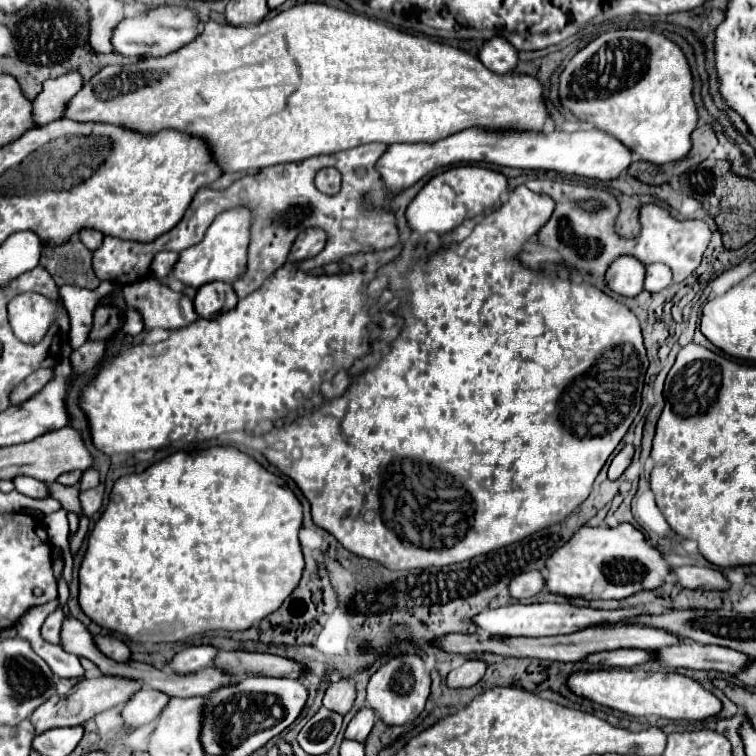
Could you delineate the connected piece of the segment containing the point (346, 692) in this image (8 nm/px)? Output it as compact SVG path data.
M347 679L331 683L323 697L323 705L331 711L337 711L339 715L349 713L353 703L355 703L355 685L353 681L347 681Z

